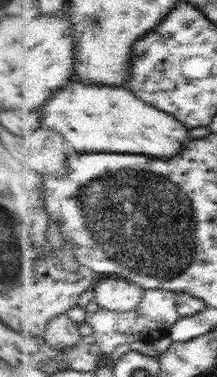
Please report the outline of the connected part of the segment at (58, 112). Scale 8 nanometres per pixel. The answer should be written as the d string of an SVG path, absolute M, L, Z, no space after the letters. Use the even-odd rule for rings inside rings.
M74 79L73 86L57 92L41 108L42 126L61 132L73 151L111 152L164 156L181 154L190 140L191 129L174 114L165 112L124 86L85 84Z

